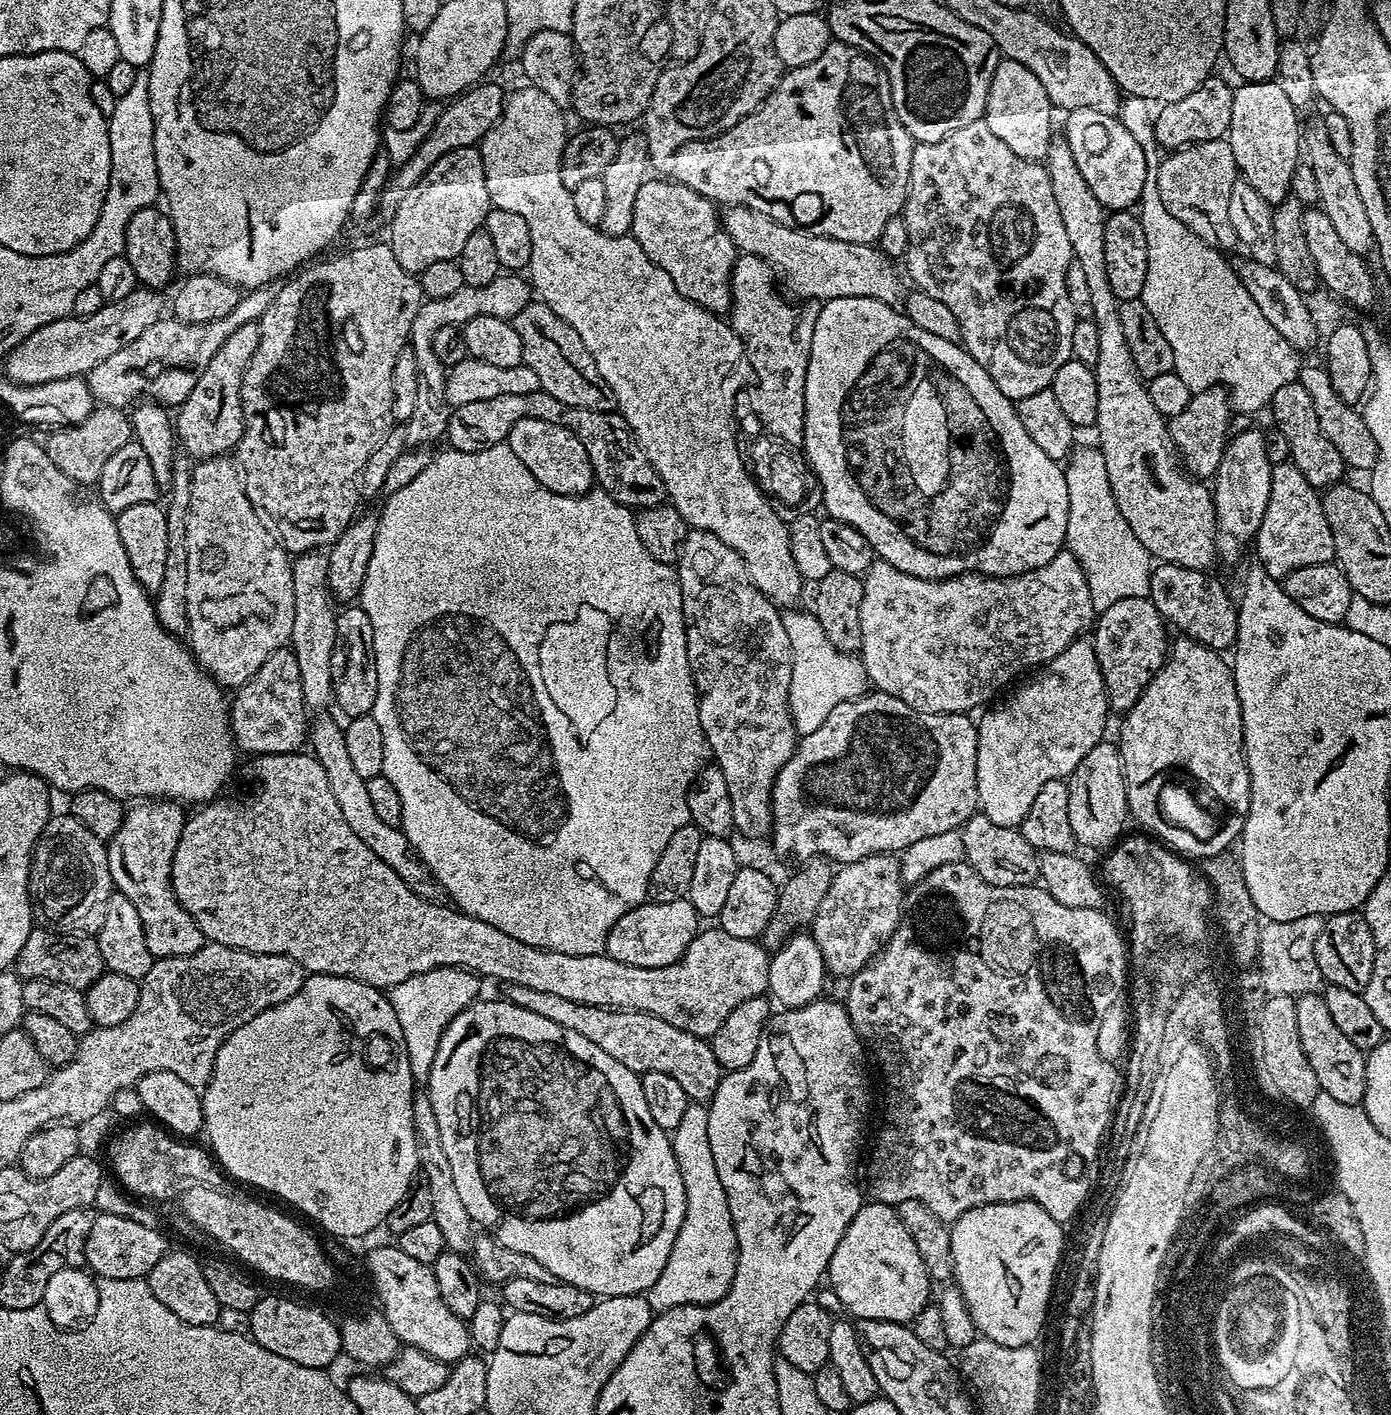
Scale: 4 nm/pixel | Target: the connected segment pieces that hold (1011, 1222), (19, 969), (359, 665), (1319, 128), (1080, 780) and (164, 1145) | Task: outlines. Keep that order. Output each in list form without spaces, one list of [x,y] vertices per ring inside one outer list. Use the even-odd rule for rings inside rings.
[[[1032,1200],[983,1204],[951,1221],[954,1284],[962,1290],[983,1339],[1011,1348],[1034,1343],[1038,1314],[1044,1312],[1046,1282],[1052,1280],[1052,1264],[1064,1237],[1060,1224]]]
[[[33,927],[26,938],[14,965],[16,975],[23,981],[49,980],[87,990],[106,971],[99,939],[92,934],[69,934],[44,928]]]
[[[348,606],[336,617],[336,637],[334,638],[334,654],[330,658],[330,678],[335,703],[348,712],[349,717],[371,713],[374,698],[378,690],[378,670],[374,654],[374,626],[370,626],[370,618],[366,618],[366,610],[359,606]]]
[[[1323,122],[1305,123],[1302,128],[1302,156],[1314,170],[1320,195],[1319,207],[1323,208],[1326,218],[1334,225],[1336,233],[1342,237],[1342,243],[1350,250],[1361,254],[1371,253],[1374,237],[1370,218],[1366,215],[1366,206],[1362,203],[1362,194],[1358,194],[1358,185],[1354,183],[1354,174],[1349,160],[1342,158],[1334,146],[1330,146],[1330,134],[1326,134]]]
[[[1101,742],[1082,758],[1082,762],[1073,770],[1071,776],[1066,780],[1068,793],[1070,794],[1070,826],[1076,835],[1077,845],[1088,848],[1104,848],[1115,845],[1125,835],[1124,823],[1129,823],[1130,813],[1128,811],[1128,791],[1124,781],[1124,763],[1120,757],[1120,749],[1115,743]]]
[[[140,1122],[129,1123],[132,1125],[108,1144],[107,1167],[110,1172],[112,1167],[111,1175],[125,1191],[145,1202],[157,1202],[170,1199],[185,1186],[216,1186],[221,1183],[221,1169],[207,1147],[199,1148],[196,1142],[185,1142],[155,1122],[136,1123]]]

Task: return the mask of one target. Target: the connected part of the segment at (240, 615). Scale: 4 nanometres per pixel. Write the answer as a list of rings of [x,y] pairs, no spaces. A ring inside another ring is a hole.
[[[227,455],[201,459],[192,469],[190,514],[186,518],[186,614],[186,640],[196,663],[225,690],[241,688],[270,654],[292,639],[294,582],[290,553],[250,502],[237,461]]]

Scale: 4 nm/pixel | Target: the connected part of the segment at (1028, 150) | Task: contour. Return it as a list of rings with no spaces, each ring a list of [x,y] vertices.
[[[1001,59],[994,70],[994,78],[990,82],[990,90],[986,98],[986,106],[982,119],[988,123],[990,130],[1001,142],[1006,142],[1018,158],[1044,162],[1048,159],[1050,142],[1054,135],[1052,129],[1052,112],[1054,105],[1050,94],[1046,94],[1046,86],[1022,66],[1022,62]]]

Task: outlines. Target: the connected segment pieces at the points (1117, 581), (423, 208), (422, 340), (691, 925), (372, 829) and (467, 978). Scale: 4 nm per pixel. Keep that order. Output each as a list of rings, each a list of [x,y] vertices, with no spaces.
[[[1077,445],[1069,453],[1064,469],[1068,494],[1065,543],[1087,575],[1097,613],[1124,598],[1148,596],[1154,567],[1152,557],[1138,541],[1114,500],[1106,475],[1105,456],[1095,445]]]
[[[479,147],[459,148],[438,158],[438,162],[426,170],[418,186],[402,198],[402,206],[398,206],[390,218],[390,247],[394,250],[394,258],[398,258],[398,266],[418,274],[433,262],[459,261],[462,246],[466,246],[470,234],[481,231],[489,207]]]
[[[501,274],[494,278],[494,282],[486,282],[486,286],[465,284],[462,290],[457,290],[447,298],[425,299],[418,314],[414,314],[410,337],[410,350],[418,362],[418,399],[414,402],[414,414],[410,414],[403,429],[411,447],[432,446],[435,440],[443,441],[448,431],[448,419],[452,413],[446,398],[448,373],[446,364],[440,361],[440,356],[436,353],[436,335],[443,328],[459,329],[479,316],[494,316],[498,313],[504,320],[512,321],[521,310],[526,310],[526,306],[533,303],[533,300],[532,285],[520,274]]]
[[[686,898],[674,902],[645,902],[631,908],[608,932],[608,941],[604,943],[604,952],[618,962],[626,962],[630,966],[670,966],[670,962],[678,962],[678,958],[688,948],[698,931],[698,917],[694,906]]]
[[[313,719],[310,724],[310,752],[320,763],[322,770],[326,770],[330,790],[334,793],[334,802],[338,802],[338,810],[342,810],[342,818],[346,818],[350,830],[354,830],[354,834],[358,834],[358,838],[362,838],[362,842],[366,842],[366,846],[370,846],[370,850],[374,850],[374,854],[378,854],[378,858],[382,858],[382,862],[386,862],[386,866],[390,866],[390,870],[394,870],[394,874],[398,874],[398,878],[402,878],[402,882],[406,882],[410,890],[414,890],[414,894],[435,901],[442,889],[430,878],[428,868],[408,844],[406,834],[400,828],[389,826],[387,822],[382,822],[382,818],[378,818],[370,793],[366,790],[366,780],[362,778],[362,774],[355,772],[354,765],[350,762],[341,721]]]
[[[435,968],[426,970],[426,974],[414,974],[414,978],[406,978],[406,982],[398,982],[398,986],[394,986],[387,993],[388,1001],[394,1006],[394,1014],[398,1014],[398,1022],[402,1025],[402,1038],[406,1038],[406,1054],[410,1058],[410,1074],[413,1081],[428,1081],[430,1066],[434,1066],[434,1054],[438,1054],[438,1042],[442,1042],[446,1026],[450,1026],[450,1022],[454,1022],[454,1018],[462,1014],[462,1010],[476,1003],[481,995],[480,984],[481,977],[465,968]]]

